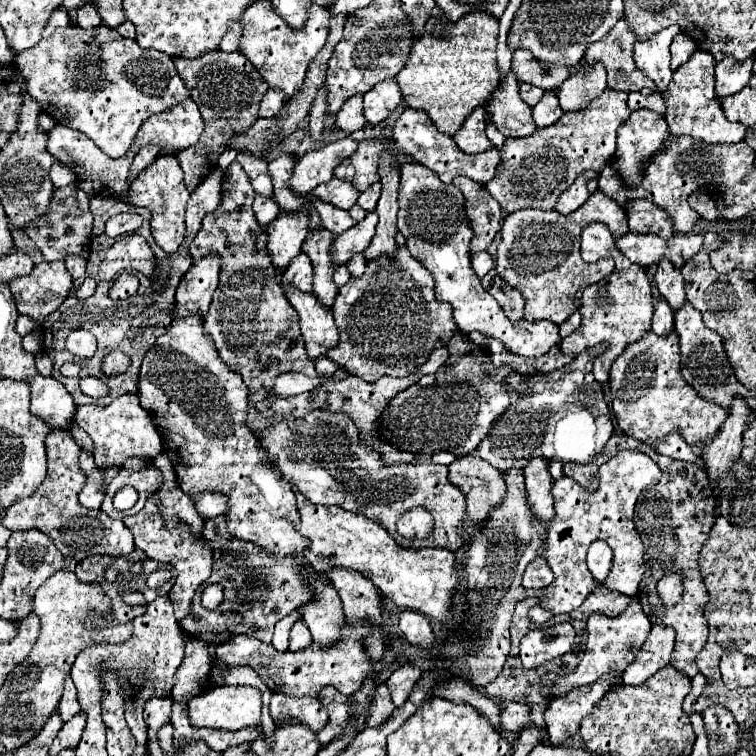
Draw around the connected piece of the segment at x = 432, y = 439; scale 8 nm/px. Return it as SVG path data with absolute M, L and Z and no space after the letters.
M455 333L447 343L449 357L437 371L433 387L411 385L391 399L383 413L381 435L403 451L433 455L433 451L449 451L457 457L469 455L487 435L491 423L523 395L513 391L507 377L513 369L495 367L491 355L475 345L467 335Z

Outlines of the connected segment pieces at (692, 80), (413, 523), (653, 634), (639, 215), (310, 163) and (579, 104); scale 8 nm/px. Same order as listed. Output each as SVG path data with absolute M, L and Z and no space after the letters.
M695 51L687 63L683 63L675 73L673 79L667 87L667 93L663 93L665 99L665 107L667 107L667 125L671 135L689 135L707 143L739 143L745 137L745 127L741 123L731 123L721 107L721 101L715 95L715 77L713 77L713 69L715 69L715 59L713 55L707 55L707 51Z
M423 507L405 511L397 521L397 533L407 539L427 539L433 533L433 517Z
M653 625L649 637L645 639L643 647L637 653L637 659L623 671L623 683L625 685L645 683L645 679L649 679L657 669L665 667L673 651L673 641L675 631L671 631L671 627Z
M629 199L625 211L629 217L631 231L655 233L665 239L671 239L673 221L671 221L671 215L663 207L657 207L649 199Z
M351 137L333 141L323 149L309 151L307 155L295 161L293 175L289 179L289 187L295 195L307 195L319 183L327 183L333 177L333 169L347 157L353 155L357 141Z
M597 63L589 71L573 71L559 87L559 103L563 111L585 111L585 107L607 87L603 65Z

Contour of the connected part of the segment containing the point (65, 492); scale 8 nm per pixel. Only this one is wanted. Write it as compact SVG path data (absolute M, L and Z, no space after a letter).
M65 429L51 431L45 439L47 447L47 477L37 487L37 491L29 497L17 499L5 513L3 525L11 531L17 529L39 529L45 535L49 535L55 543L55 547L65 555L73 557L77 561L83 561L89 555L129 555L133 545L133 535L127 531L123 521L111 519L103 511L87 509L77 503L77 493L83 485L83 473L79 471L79 445L73 441L71 433Z

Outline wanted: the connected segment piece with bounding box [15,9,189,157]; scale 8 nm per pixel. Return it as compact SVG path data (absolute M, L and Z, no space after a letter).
M55 9L51 21L43 29L43 39L35 47L21 51L15 57L15 65L27 79L27 93L39 103L45 113L49 113L57 123L85 133L109 157L121 157L127 153L143 121L147 121L155 113L179 105L189 97L189 89L177 75L177 69L169 55L155 49L141 49L135 39L121 37L105 23L93 29L73 27L71 23L67 23L63 31L61 23L65 23L65 13Z

